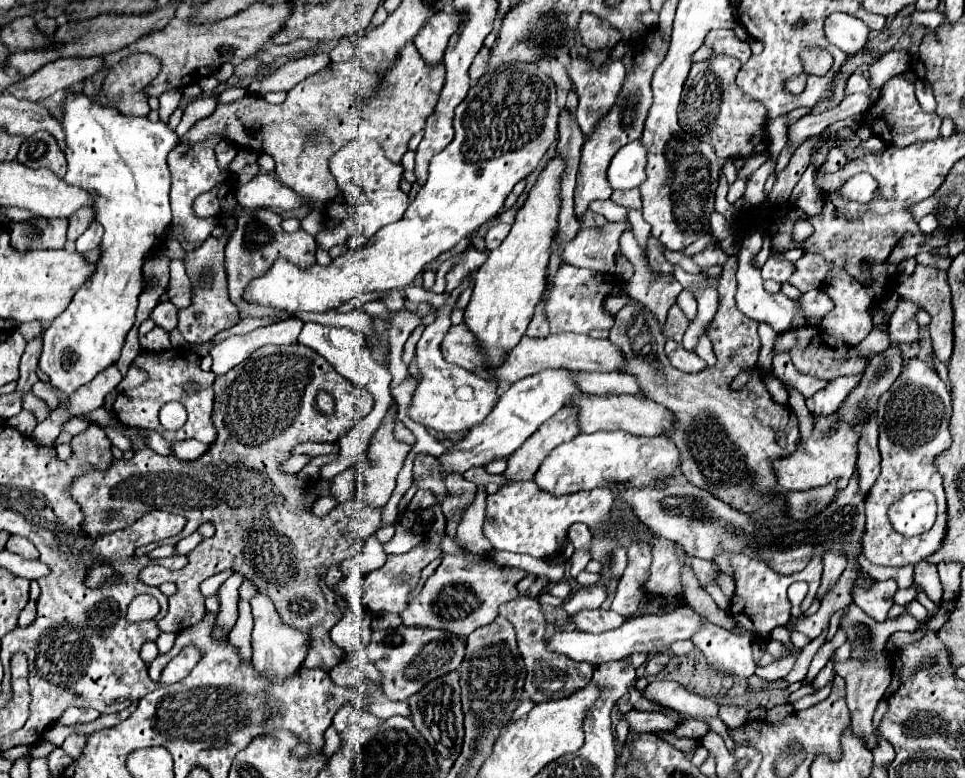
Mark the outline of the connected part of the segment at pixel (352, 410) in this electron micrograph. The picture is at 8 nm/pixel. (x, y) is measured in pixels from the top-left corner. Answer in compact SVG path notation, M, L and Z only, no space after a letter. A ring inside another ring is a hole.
M299 343L287 345L287 347L277 347L277 345L259 347L227 375L217 377L213 389L215 389L213 423L217 429L217 441L209 447L209 451L201 459L179 461L175 457L163 457L153 449L149 449L143 439L139 438L131 441L134 449L133 459L113 461L113 465L107 471L89 471L87 475L81 475L77 483L71 485L69 491L73 499L79 501L81 511L85 513L85 523L83 523L85 531L89 531L91 537L99 537L101 533L107 533L111 529L117 531L131 525L135 519L143 517L151 509L163 509L163 511L171 511L187 517L185 529L179 535L163 541L163 543L175 545L183 537L197 531L203 521L213 523L217 529L215 537L211 537L209 541L201 541L191 553L187 553L189 563L181 571L169 571L161 565L147 565L141 569L139 573L141 583L159 587L165 582L171 582L177 587L178 593L169 597L169 611L159 621L159 629L163 633L179 633L195 625L205 611L205 597L201 595L199 585L215 573L221 573L225 569L235 569L237 573L243 573L245 579L253 579L257 589L261 593L267 593L275 601L277 611L281 613L281 619L285 623L299 629L307 629L311 633L313 643L303 665L323 667L325 671L331 671L342 660L343 650L331 641L329 631L343 617L343 609L335 605L333 591L327 591L327 599L325 599L323 589L319 587L319 575L323 575L323 565L325 565L323 551L331 552L331 565L341 563L343 559L355 557L361 551L365 537L377 531L381 523L381 509L371 509L371 507L365 507L363 503L347 501L337 505L329 515L321 519L313 517L311 509L303 509L303 501L309 487L297 487L295 485L297 477L283 475L279 471L279 465L291 457L291 449L297 443L305 443L305 441L337 443L355 423L359 423L359 419L371 413L373 397L367 391L353 387L353 383L341 377L321 355L317 355L313 349L307 349L305 345L299 345ZM321 389L331 391L335 395L335 411L331 415L321 413L315 405L315 395ZM261 561L283 561L283 565L265 567L261 565Z

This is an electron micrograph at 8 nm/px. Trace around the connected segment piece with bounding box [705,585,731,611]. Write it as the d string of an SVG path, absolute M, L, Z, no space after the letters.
M709 585L709 587L705 587L707 589L707 593L713 597L715 603L723 610L728 611L730 609L731 600L726 597L724 593L717 587L717 585Z

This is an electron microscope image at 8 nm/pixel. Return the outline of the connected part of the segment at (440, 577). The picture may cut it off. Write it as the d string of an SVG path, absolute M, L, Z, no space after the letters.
M443 555L441 567L425 581L419 595L399 615L403 625L437 627L457 635L469 635L481 625L489 625L497 617L499 605L519 597L517 583L527 573L513 567L499 567L491 557L483 555Z

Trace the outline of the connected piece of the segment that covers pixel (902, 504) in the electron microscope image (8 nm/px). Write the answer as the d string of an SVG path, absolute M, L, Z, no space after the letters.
M913 491L893 503L887 511L893 529L905 537L929 531L937 517L937 503L931 491Z

